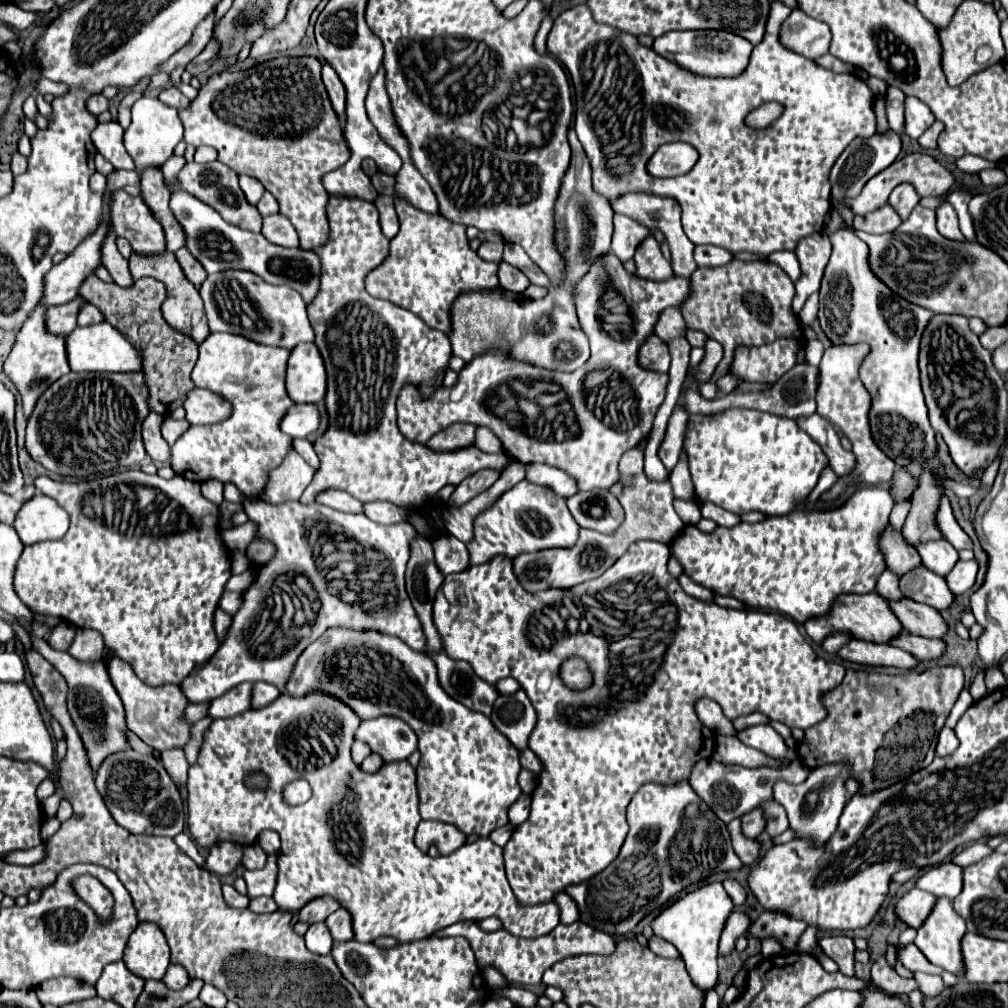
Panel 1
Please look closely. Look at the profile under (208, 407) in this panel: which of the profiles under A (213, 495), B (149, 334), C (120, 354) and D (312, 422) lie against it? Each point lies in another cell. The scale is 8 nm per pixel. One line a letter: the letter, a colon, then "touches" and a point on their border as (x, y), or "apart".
A: apart
B: touches (186, 395)
C: apart
D: apart

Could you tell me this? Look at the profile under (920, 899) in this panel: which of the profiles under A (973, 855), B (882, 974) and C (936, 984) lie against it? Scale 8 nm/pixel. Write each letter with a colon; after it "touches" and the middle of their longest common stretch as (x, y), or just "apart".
A: apart
B: apart
C: apart

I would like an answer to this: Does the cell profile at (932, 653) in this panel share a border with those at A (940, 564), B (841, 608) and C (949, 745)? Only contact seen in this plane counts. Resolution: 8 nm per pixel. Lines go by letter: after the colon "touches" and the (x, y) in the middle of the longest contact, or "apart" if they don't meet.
A: apart
B: touches (895, 635)
C: apart

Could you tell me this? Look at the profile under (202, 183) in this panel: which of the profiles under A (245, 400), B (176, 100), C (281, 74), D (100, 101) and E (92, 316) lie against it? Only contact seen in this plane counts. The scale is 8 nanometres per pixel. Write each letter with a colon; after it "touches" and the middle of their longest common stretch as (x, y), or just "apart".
A: apart
B: apart
C: touches (229, 165)
D: apart
E: apart

